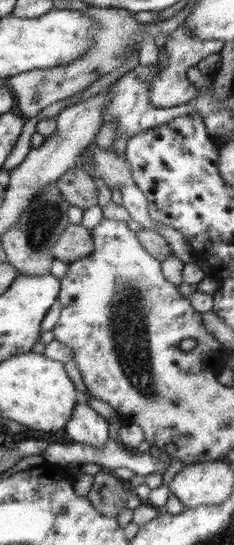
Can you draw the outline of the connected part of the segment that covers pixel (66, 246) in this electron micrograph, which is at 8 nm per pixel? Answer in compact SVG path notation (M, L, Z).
M70 223L59 235L58 242L51 248L51 253L55 259L69 264L78 259L87 258L93 252L93 242L91 230L81 223Z

